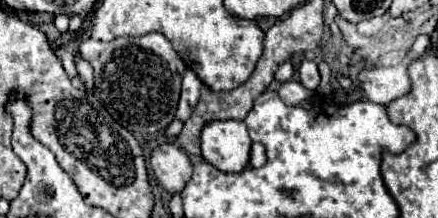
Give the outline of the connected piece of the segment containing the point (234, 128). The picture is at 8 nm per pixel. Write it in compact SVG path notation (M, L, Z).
M212 121L202 131L202 157L222 173L242 173L250 161L250 147L242 121Z

